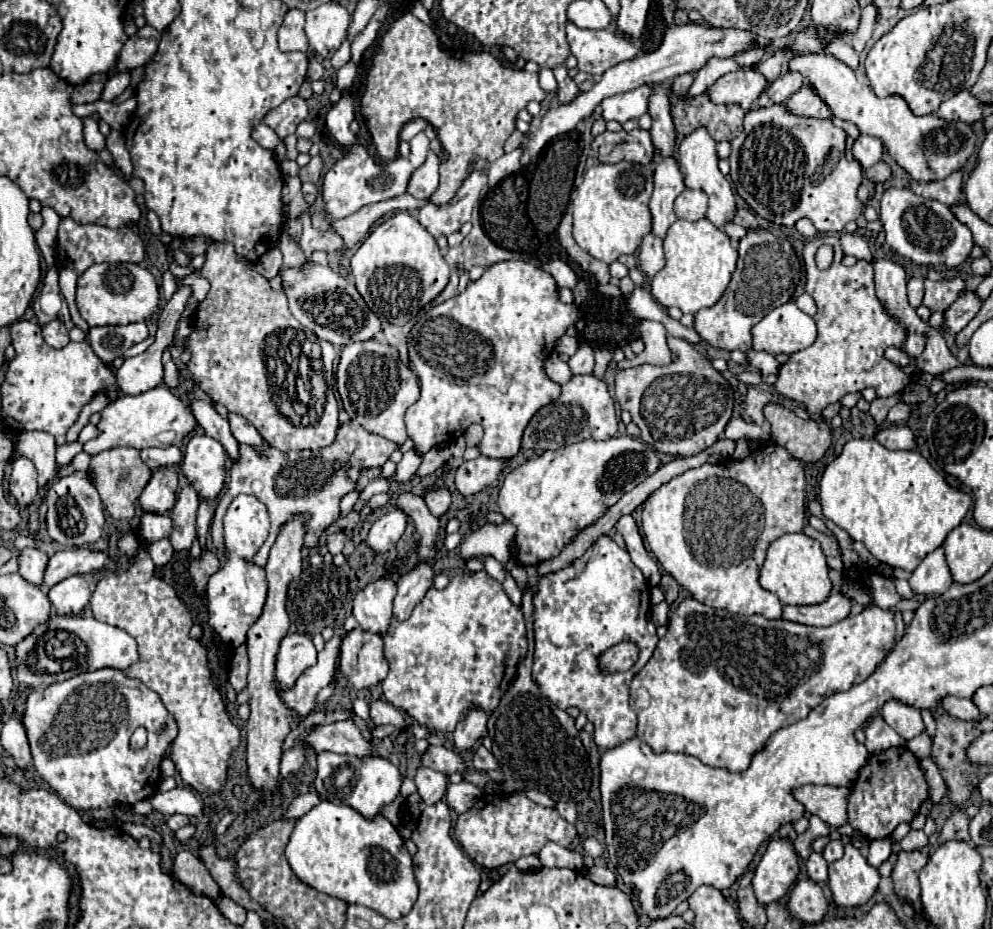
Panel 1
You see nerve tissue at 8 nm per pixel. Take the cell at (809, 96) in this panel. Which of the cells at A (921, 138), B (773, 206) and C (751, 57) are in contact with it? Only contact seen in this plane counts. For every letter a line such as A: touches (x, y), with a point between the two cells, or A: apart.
A: touches (821, 97)
B: touches (804, 115)
C: apart

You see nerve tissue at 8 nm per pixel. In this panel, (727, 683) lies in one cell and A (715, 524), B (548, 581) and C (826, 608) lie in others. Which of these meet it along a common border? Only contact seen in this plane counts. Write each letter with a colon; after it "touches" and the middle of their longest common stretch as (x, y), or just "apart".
A: touches (732, 611)
B: touches (641, 669)
C: touches (812, 625)

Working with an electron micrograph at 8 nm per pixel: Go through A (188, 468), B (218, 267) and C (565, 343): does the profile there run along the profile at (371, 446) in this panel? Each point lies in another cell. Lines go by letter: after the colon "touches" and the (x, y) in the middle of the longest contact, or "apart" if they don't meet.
A: touches (224, 483)
B: touches (307, 448)
C: apart

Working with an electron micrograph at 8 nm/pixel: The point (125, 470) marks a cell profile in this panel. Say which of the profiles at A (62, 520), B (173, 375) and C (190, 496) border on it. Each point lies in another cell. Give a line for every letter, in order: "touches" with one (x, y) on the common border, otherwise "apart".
A: touches (98, 494)
B: apart
C: apart

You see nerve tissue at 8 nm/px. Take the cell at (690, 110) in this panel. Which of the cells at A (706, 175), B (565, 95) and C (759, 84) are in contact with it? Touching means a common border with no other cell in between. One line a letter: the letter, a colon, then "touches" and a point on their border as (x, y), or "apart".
A: touches (698, 127)
B: apart
C: touches (725, 103)

